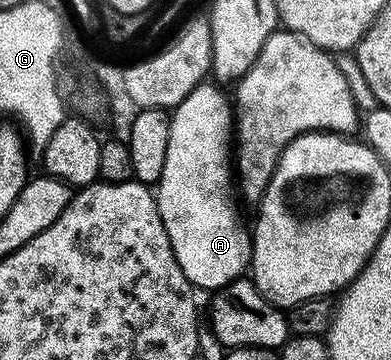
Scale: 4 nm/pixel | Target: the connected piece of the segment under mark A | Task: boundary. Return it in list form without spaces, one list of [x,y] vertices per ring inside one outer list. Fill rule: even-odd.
[[[203,83],[195,87],[185,99],[174,106],[172,116],[170,118],[170,134],[168,135],[168,159],[164,159],[164,175],[159,179],[156,186],[156,196],[158,198],[158,210],[160,211],[160,219],[164,219],[164,231],[168,231],[168,239],[172,243],[172,251],[176,255],[176,263],[180,263],[180,267],[184,271],[184,275],[190,281],[191,285],[199,290],[210,289],[209,291],[217,291],[223,289],[225,285],[239,280],[243,276],[242,273],[247,272],[248,266],[252,261],[252,237],[242,226],[242,221],[238,218],[238,213],[234,210],[234,193],[236,197],[236,189],[232,184],[232,134],[234,132],[234,115],[232,112],[232,101],[229,96],[226,97],[217,89],[217,84]]]

